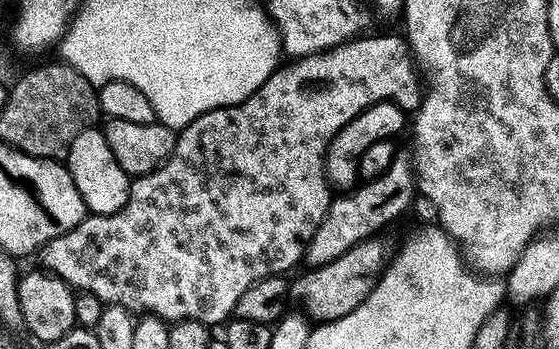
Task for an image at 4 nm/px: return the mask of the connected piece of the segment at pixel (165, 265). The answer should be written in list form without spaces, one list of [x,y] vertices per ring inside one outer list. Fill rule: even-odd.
[[[401,33],[398,34],[351,38],[339,46],[289,61],[288,66],[279,65],[259,90],[252,92],[252,96],[248,96],[238,105],[221,106],[212,112],[204,112],[196,120],[192,120],[192,124],[177,131],[174,153],[164,165],[153,170],[151,174],[135,177],[131,181],[130,195],[120,212],[90,214],[76,228],[53,238],[40,251],[41,265],[50,273],[60,276],[60,280],[64,280],[75,291],[91,293],[103,304],[123,306],[131,312],[145,312],[167,324],[183,322],[185,318],[202,322],[211,328],[217,327],[217,322],[225,323],[237,311],[240,296],[244,296],[244,292],[248,292],[252,284],[256,284],[261,278],[285,275],[285,270],[290,270],[298,261],[303,261],[312,236],[316,228],[320,228],[320,220],[324,220],[326,209],[332,201],[332,187],[326,176],[326,153],[340,128],[344,128],[344,124],[348,124],[353,118],[360,116],[360,112],[372,108],[372,104],[377,102],[395,102],[400,109],[407,112],[417,111],[422,105],[424,90],[420,85],[420,74],[412,57],[410,43]]]

